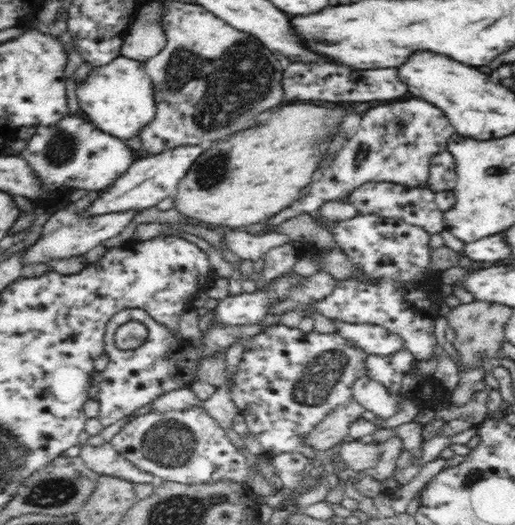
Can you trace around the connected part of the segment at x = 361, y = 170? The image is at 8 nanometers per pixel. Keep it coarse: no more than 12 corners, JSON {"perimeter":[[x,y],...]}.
{"perimeter":[[413,98],[363,114],[279,225],[366,183],[429,188],[455,134]]}

